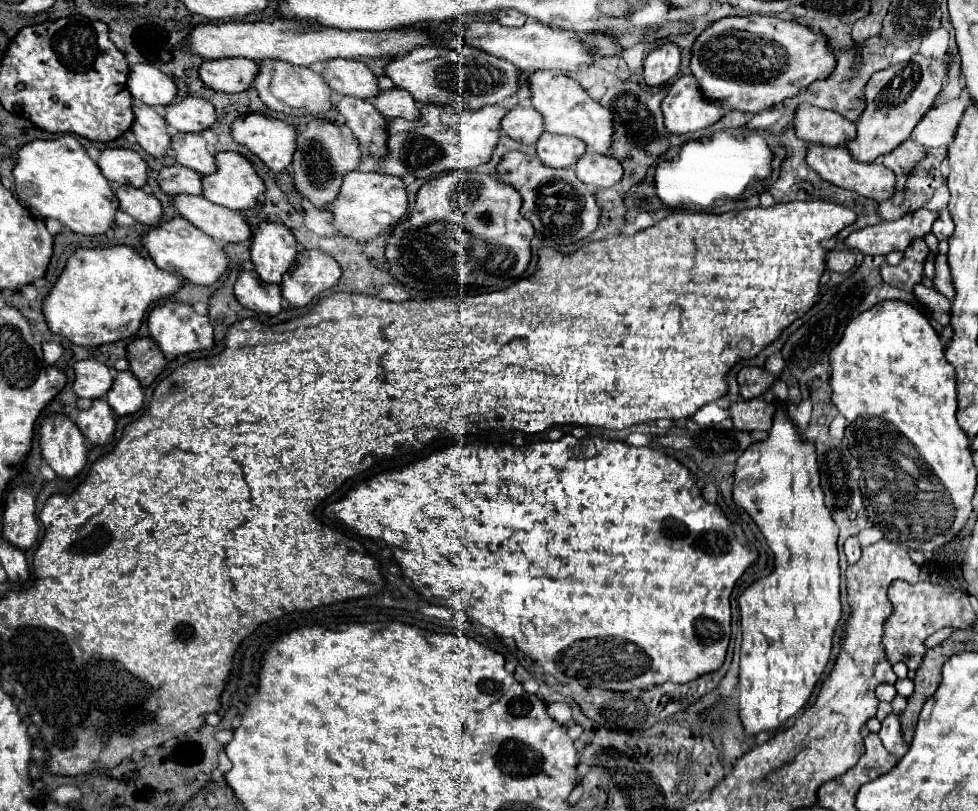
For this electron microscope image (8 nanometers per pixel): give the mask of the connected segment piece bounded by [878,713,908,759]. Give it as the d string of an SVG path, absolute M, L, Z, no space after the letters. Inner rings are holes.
M890 713L888 719L882 721L882 729L880 729L878 735L880 735L884 747L886 747L896 759L900 759L900 757L904 755L904 751L908 751L908 745L904 743L904 737L902 737L902 727L900 727L898 715Z

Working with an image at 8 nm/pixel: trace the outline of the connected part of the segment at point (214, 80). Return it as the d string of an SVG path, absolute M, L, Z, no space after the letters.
M214 59L204 61L198 73L202 83L214 91L242 93L252 85L258 73L258 63L250 59Z

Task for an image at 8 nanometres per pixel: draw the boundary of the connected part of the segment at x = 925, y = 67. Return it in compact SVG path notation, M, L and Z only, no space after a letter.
M920 55L878 71L870 77L864 87L866 109L856 121L856 137L844 143L852 159L860 163L872 163L880 155L894 151L904 139L910 137L912 129L918 125L920 117L932 107L942 83L946 81L946 59L926 59Z

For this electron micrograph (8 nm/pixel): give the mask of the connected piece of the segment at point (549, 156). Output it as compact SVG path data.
M542 133L536 143L536 155L548 167L572 167L586 151L586 145L576 137Z

